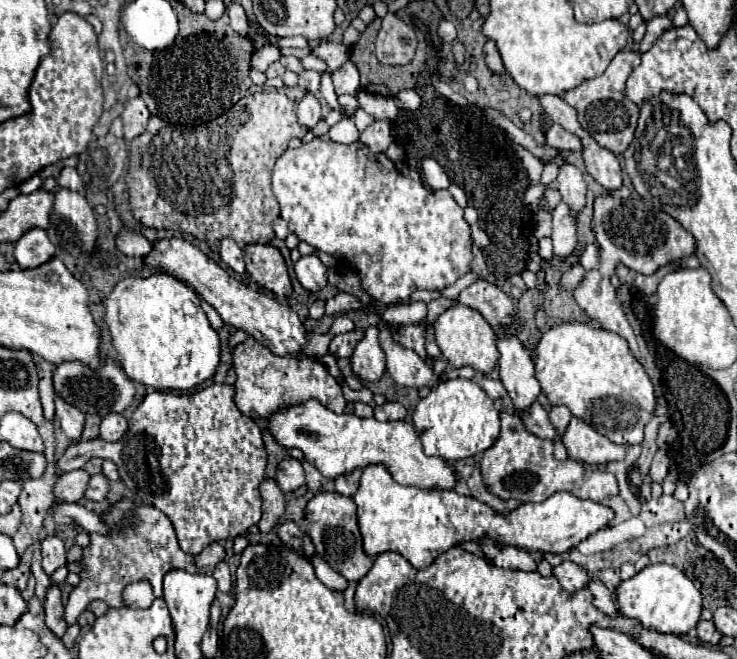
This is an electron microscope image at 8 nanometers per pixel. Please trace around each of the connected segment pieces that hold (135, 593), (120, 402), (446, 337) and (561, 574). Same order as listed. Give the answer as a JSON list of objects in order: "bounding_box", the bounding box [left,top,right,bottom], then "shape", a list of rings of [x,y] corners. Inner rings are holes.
[{"bounding_box":[123,581,151,607],"shape":[[[137,581],[125,587],[123,591],[125,605],[129,607],[149,607],[151,605],[151,585],[147,581]]]},{"bounding_box":[53,355,135,417],"shape":[[[107,355],[101,357],[99,367],[89,367],[81,361],[63,361],[53,369],[55,395],[65,399],[65,403],[77,407],[83,413],[95,413],[105,417],[109,413],[123,413],[135,399],[135,383],[125,375],[125,371]]]},{"bounding_box":[433,303,499,373],"shape":[[[455,303],[437,317],[437,321],[433,323],[433,329],[435,329],[435,341],[441,353],[453,367],[469,365],[479,373],[489,373],[495,367],[499,359],[499,351],[495,345],[495,331],[479,311],[473,311],[471,307]]]},{"bounding_box":[553,561,589,591],"shape":[[[565,561],[553,569],[553,575],[565,587],[565,591],[581,591],[581,587],[589,585],[589,573],[583,567],[577,567],[571,561]]]}]

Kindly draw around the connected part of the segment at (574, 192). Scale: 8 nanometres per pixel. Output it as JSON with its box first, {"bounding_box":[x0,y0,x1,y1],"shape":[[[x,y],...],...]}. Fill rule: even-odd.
{"bounding_box":[559,163,585,215],"shape":[[[561,163],[559,167],[559,193],[563,201],[573,209],[573,215],[579,215],[579,211],[585,207],[585,181],[583,173],[573,163]]]}

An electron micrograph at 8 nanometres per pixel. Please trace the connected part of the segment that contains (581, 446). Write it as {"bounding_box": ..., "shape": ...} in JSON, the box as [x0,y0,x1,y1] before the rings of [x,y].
{"bounding_box":[563,417,625,465],"shape":[[[573,417],[563,443],[571,459],[587,465],[603,465],[611,461],[621,461],[625,457],[625,447],[609,441],[605,435],[593,431],[585,421]]]}

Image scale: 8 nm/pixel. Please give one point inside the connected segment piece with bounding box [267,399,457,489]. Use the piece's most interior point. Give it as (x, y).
(335, 444)

